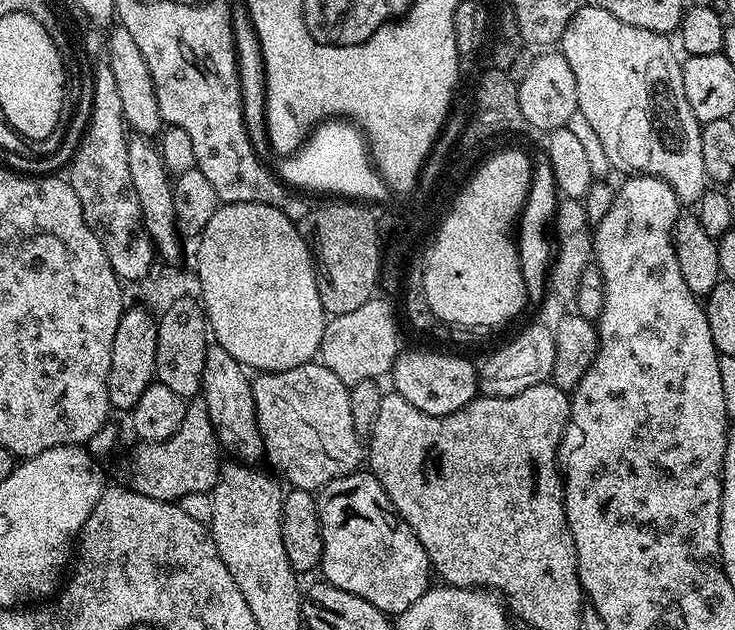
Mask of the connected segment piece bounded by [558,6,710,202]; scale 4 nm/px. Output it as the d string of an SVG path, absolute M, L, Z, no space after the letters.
M581 6L576 13L574 14L574 18L570 18L570 22L566 26L566 30L564 31L564 37L558 41L559 51L563 52L564 57L566 58L566 62L570 62L570 70L574 70L574 78L578 82L578 110L582 114L586 114L586 119L590 121L590 127L593 128L594 131L598 133L598 138L602 142L602 150L606 150L606 158L608 161L612 163L613 169L618 173L624 172L623 174L639 174L642 176L657 176L658 179L664 180L668 185L674 190L674 194L676 195L676 199L681 202L687 202L687 200L692 200L691 202L699 201L700 195L704 193L705 188L709 187L710 179L706 172L706 166L703 165L703 156L702 156L702 138L700 137L700 131L702 127L702 123L699 118L695 116L694 110L690 108L690 103L687 102L685 87L683 86L683 70L681 68L681 57L676 57L677 49L674 47L672 49L672 44L667 35L662 32L651 32L646 28L639 28L638 26L630 26L626 22L622 22L622 18L614 18L614 14L606 14L606 10L602 10L601 8L593 8L591 6Z

